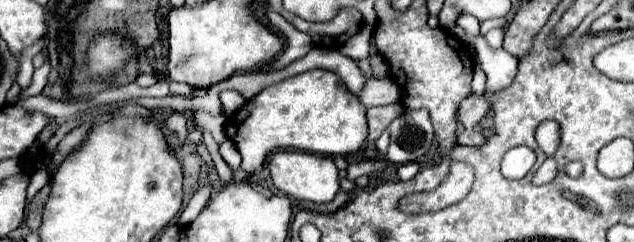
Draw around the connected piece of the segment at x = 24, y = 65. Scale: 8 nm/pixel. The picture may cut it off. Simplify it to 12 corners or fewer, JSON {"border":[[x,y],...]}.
{"border":[[44,38],[23,51],[16,78],[21,91],[30,85],[35,70],[33,57],[44,46]]}

